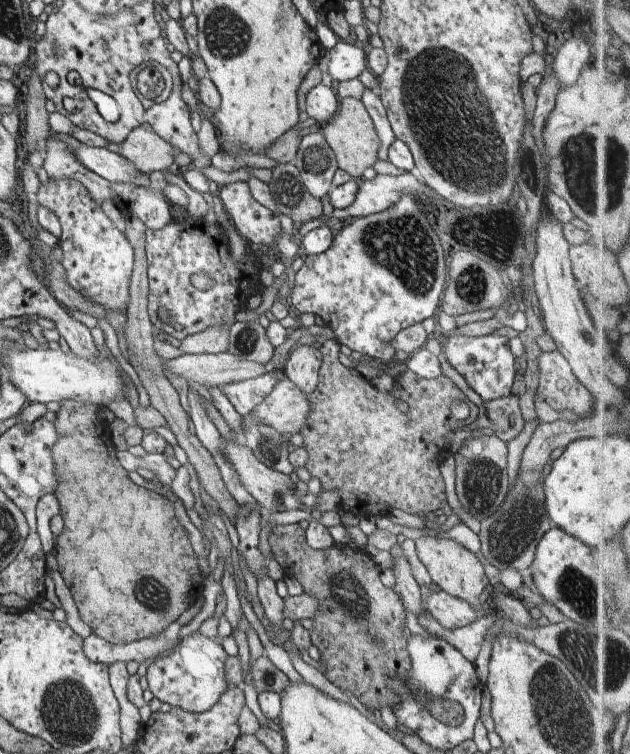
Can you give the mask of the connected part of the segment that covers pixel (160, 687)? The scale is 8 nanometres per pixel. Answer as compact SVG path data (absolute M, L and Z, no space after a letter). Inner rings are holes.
M197 630L178 642L168 656L150 664L146 676L150 692L172 707L191 713L206 712L230 688L224 670L226 659L227 654L222 645Z

